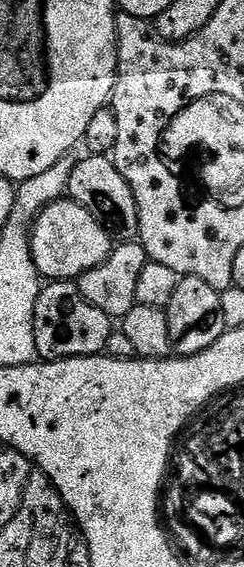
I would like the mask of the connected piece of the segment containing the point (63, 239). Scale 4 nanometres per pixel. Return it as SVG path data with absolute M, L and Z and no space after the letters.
M67 197L51 203L32 226L32 260L41 276L48 281L79 280L82 273L105 263L112 256L113 246L114 240L108 236L106 229L102 229L102 225L98 225L98 221L94 221L94 217L90 217L90 213L82 209L82 205Z

